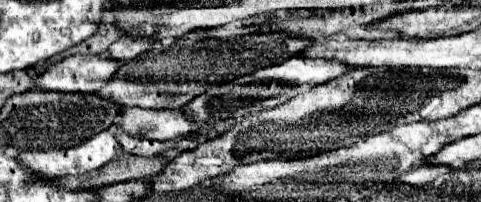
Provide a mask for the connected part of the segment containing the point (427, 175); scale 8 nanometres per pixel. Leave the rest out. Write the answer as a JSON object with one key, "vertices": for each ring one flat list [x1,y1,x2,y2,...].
{"vertices":[[415,166,405,176,401,176,401,182,407,182,411,186,425,186,431,184,437,176,447,174,449,170,449,166]]}

